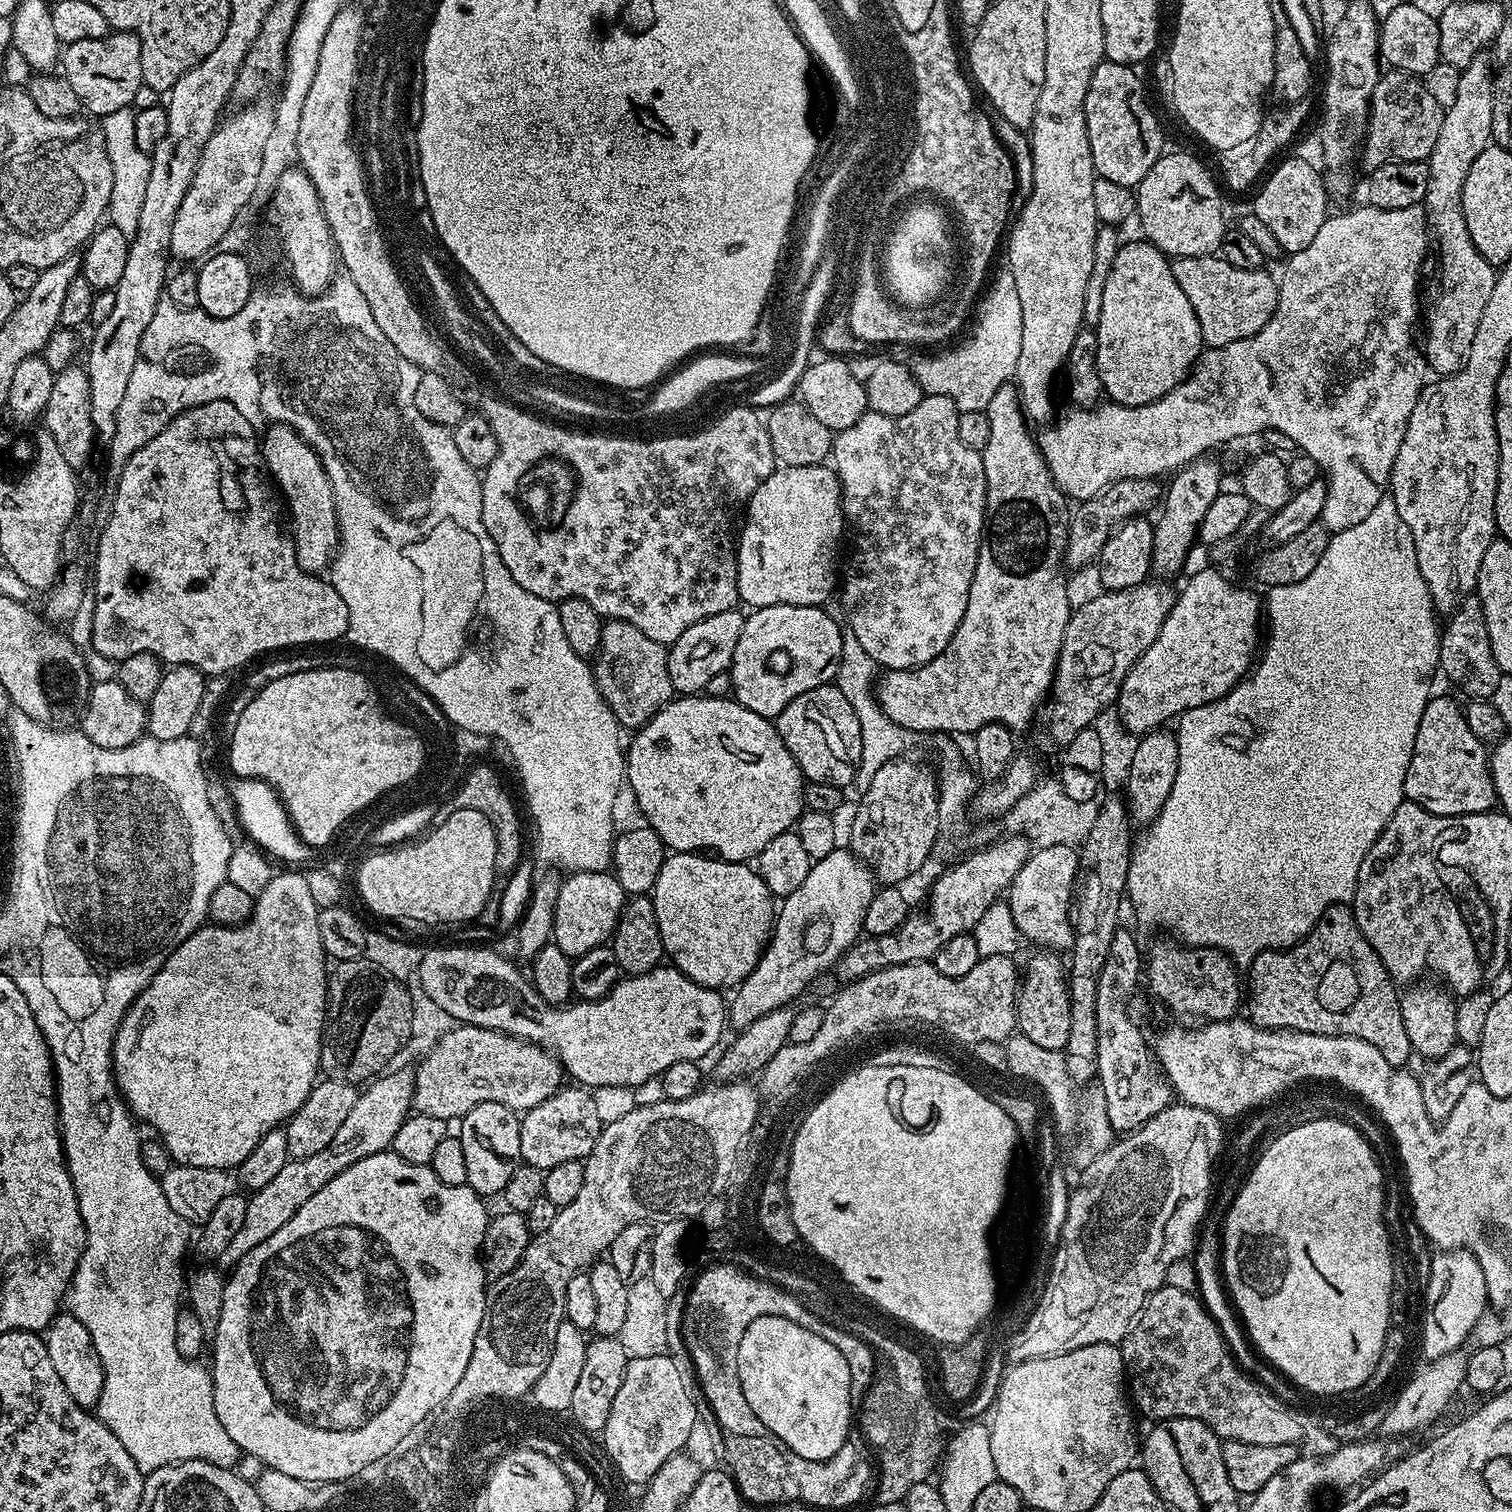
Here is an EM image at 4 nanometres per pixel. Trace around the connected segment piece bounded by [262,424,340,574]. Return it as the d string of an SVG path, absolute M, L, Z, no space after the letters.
M273 424L267 429L269 432L265 434L264 440L262 439L262 451L264 453L264 463L266 465L266 472L269 477L274 481L275 487L278 489L279 495L282 497L283 503L286 505L286 512L292 515L292 524L290 520L290 535L292 540L296 543L296 557L298 558L298 564L302 571L311 572L313 574L320 574L331 565L336 549L340 542L340 527L336 521L336 507L334 506L334 490L330 486L330 482L326 478L326 470L322 466L320 461L320 455L306 441L304 441L300 435L297 434L292 428L287 428L285 424Z

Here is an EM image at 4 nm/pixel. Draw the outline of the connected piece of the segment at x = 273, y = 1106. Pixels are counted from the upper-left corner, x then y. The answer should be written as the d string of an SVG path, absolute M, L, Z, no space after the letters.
M296 870L273 875L270 886L255 897L252 917L245 924L225 928L222 924L212 924L197 930L166 958L162 970L138 994L128 1013L124 1015L116 1032L113 1044L113 1071L121 1095L137 1121L149 1124L155 1135L166 1146L173 1161L186 1166L206 1166L207 1168L239 1169L241 1162L258 1146L258 1142L272 1128L279 1128L299 1110L302 1102L310 1094L313 1084L317 1083L320 1072L320 1041L324 1034L326 1013L328 1011L328 981L330 964L322 946L322 934L318 934L318 914L320 909L310 895L306 878Z

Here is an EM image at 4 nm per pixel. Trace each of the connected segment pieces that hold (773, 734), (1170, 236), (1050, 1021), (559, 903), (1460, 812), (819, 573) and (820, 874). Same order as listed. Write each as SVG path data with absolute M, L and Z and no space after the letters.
M684 694L679 698L674 698L650 722L646 722L635 733L636 736L626 748L626 784L636 795L636 804L640 807L640 812L645 816L647 827L653 828L665 849L673 853L695 852L703 853L707 850L715 854L719 859L733 862L752 862L760 855L760 851L766 847L778 834L789 831L799 820L801 812L805 811L804 790L806 781L800 772L798 762L786 750L782 738L778 734L775 723L769 717L754 714L754 710L746 710L735 698L725 698L723 696L710 696L707 694Z
M1168 150L1161 154L1158 162L1154 162L1154 166L1150 166L1150 174L1136 185L1136 216L1144 227L1143 235L1165 256L1175 258L1219 253L1226 225L1224 200L1220 197L1222 188L1217 177L1213 176L1198 157L1188 152Z
M1040 950L1028 960L1028 969L1023 969L1022 979L1016 993L1016 1026L1019 1035L1030 1038L1045 1050L1064 1052L1070 1038L1070 998L1066 964L1052 950Z
M611 871L574 872L565 877L560 880L556 899L552 940L567 956L575 958L611 941L626 903L626 894Z
M1433 695L1426 710L1422 710L1422 722L1418 722L1418 734L1414 734L1414 754L1406 770L1404 794L1435 816L1465 816L1497 807L1489 749L1470 730L1463 707L1448 696Z
M827 463L777 467L749 498L738 532L736 565L741 601L752 610L779 604L824 605L838 588L836 555L843 536L845 539L846 521L835 471Z
M837 846L826 858L813 863L810 874L806 874L802 886L794 890L794 894L783 897L781 906L774 916L771 937L760 955L755 970L735 989L736 997L730 1000L726 1008L726 1016L733 1029L739 1030L750 1026L758 1018L770 1014L772 1010L787 1008L812 984L823 972L831 973L844 956L845 952L861 939L864 932L866 906L878 891L875 871L860 857L855 856L847 847Z

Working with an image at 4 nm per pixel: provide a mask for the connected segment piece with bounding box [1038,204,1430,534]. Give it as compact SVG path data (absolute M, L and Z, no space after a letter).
M1419 204L1410 206L1406 210L1382 210L1381 208L1374 208L1371 206L1363 206L1364 208L1356 208L1353 212L1340 212L1337 214L1329 215L1327 220L1322 222L1322 227L1318 229L1318 234L1310 241L1310 246L1306 246L1302 250L1291 253L1287 257L1288 265L1284 268L1284 273L1279 273L1278 276L1278 287L1280 293L1278 294L1278 302L1276 303L1276 309L1274 314L1270 318L1270 322L1266 322L1266 326L1262 326L1262 330L1258 330L1258 334L1254 334L1250 338L1242 338L1238 342L1230 342L1226 346L1221 348L1208 348L1207 350L1201 351L1194 367L1189 371L1188 375L1180 381L1174 390L1170 390L1160 400L1150 402L1146 406L1126 406L1125 404L1114 404L1111 402L1101 402L1094 408L1078 408L1073 407L1072 412L1068 412L1064 417L1061 418L1057 424L1052 424L1044 433L1039 433L1038 445L1040 448L1041 455L1044 456L1044 462L1048 467L1052 480L1055 482L1057 488L1064 493L1065 497L1072 502L1083 502L1086 500L1093 500L1095 496L1099 496L1101 492L1105 492L1111 484L1117 484L1120 480L1151 480L1153 478L1161 478L1160 476L1175 473L1177 470L1184 467L1191 460L1199 460L1208 452L1211 448L1216 448L1219 444L1228 444L1235 436L1252 436L1260 434L1264 429L1269 428L1270 430L1280 430L1282 434L1291 438L1296 444L1297 449L1303 455L1314 458L1318 462L1318 466L1328 475L1332 475L1332 480L1328 484L1328 497L1326 498L1326 506L1322 506L1322 514L1320 515L1319 523L1323 524L1328 529L1329 533L1335 534L1342 530L1350 530L1350 526L1358 526L1358 522L1362 522L1362 518L1366 518L1370 514L1370 510L1374 510L1374 506L1378 506L1380 500L1385 499L1386 493L1389 491L1388 486L1388 475L1392 472L1394 466L1394 458L1398 458L1398 450L1402 446L1402 438L1406 438L1406 426L1408 425L1408 419L1410 414L1414 414L1414 406L1418 402L1420 397L1420 391L1426 386L1426 379L1424 375L1429 375L1430 369L1428 367L1428 361L1424 359L1423 355L1419 351L1416 352L1412 349L1412 327L1416 324L1416 264L1420 264L1424 260L1424 251L1430 248L1430 229L1428 226L1428 213L1424 211L1423 207Z

